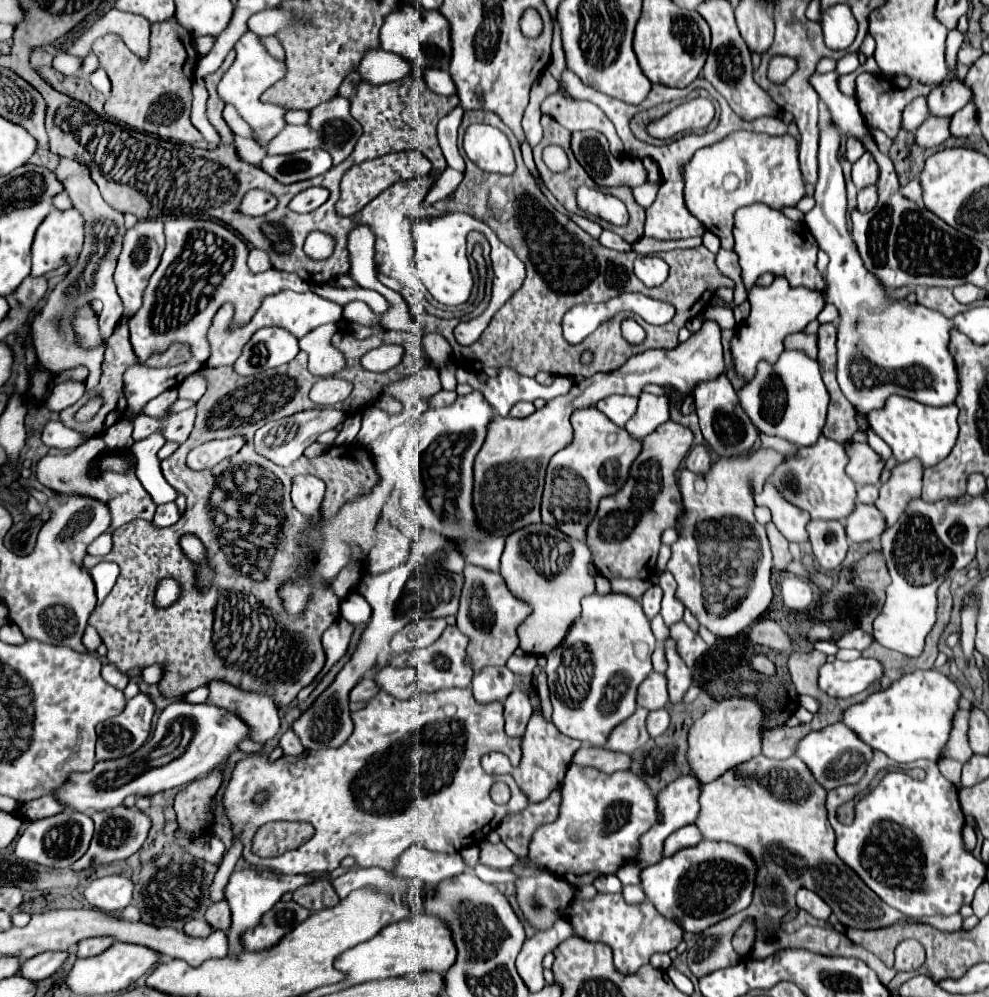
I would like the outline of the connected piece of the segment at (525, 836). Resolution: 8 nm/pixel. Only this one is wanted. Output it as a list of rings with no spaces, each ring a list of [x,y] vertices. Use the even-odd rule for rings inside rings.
[[[554,790],[542,804],[532,804],[528,808],[524,808],[520,814],[508,816],[506,820],[502,820],[502,824],[498,826],[498,834],[502,838],[502,842],[512,848],[512,852],[516,852],[518,856],[526,856],[528,854],[528,844],[532,840],[532,834],[544,826],[550,824],[558,818],[558,808],[560,808],[560,790]]]

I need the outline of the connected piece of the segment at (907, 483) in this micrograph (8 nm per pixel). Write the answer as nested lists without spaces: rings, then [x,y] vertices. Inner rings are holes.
[[[918,460],[898,464],[892,470],[890,480],[880,486],[880,498],[876,500],[876,508],[882,512],[886,526],[892,526],[900,518],[908,502],[920,496],[920,488],[922,464],[918,464]]]

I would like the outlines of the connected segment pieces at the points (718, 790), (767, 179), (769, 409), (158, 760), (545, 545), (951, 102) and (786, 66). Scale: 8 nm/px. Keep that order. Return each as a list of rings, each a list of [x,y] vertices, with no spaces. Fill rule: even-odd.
[[[756,756],[702,786],[702,812],[696,820],[702,836],[706,840],[724,840],[748,848],[758,860],[760,872],[750,908],[707,928],[688,950],[688,966],[694,976],[700,978],[737,964],[738,956],[732,956],[730,940],[746,918],[752,918],[756,924],[756,942],[752,948],[756,960],[782,950],[786,946],[786,932],[780,922],[788,914],[788,908],[796,908],[796,892],[800,888],[820,894],[846,928],[884,928],[904,920],[898,910],[886,906],[864,880],[838,858],[834,850],[836,834],[826,812],[826,794],[810,768],[796,756],[788,760]]]
[[[734,132],[726,140],[706,146],[694,154],[684,168],[684,200],[706,230],[714,232],[724,250],[734,248],[734,214],[738,208],[762,202],[774,210],[796,206],[804,196],[804,180],[798,166],[798,142],[790,134],[766,136],[754,132]],[[734,174],[736,188],[728,190],[728,176]]]
[[[784,350],[770,372],[764,372],[764,366],[758,368],[758,376],[750,384],[744,384],[738,398],[760,432],[780,436],[798,448],[816,444],[826,424],[828,390],[822,382],[818,362],[802,356],[798,350]]]
[[[172,702],[160,714],[152,738],[138,752],[134,752],[134,756],[98,762],[90,772],[70,774],[62,788],[52,794],[64,808],[72,808],[76,812],[108,810],[122,804],[130,794],[152,796],[206,776],[248,738],[250,728],[236,712],[228,712],[226,708],[214,704]]]
[[[530,524],[506,538],[502,554],[502,578],[508,590],[532,608],[532,614],[518,626],[520,648],[530,656],[542,656],[562,644],[568,628],[580,616],[580,600],[596,592],[594,578],[588,572],[590,548],[562,536],[558,528]]]
[[[954,76],[946,84],[936,86],[928,94],[928,108],[930,108],[930,114],[936,114],[936,116],[954,116],[954,112],[966,106],[970,98],[972,98],[972,90],[966,88],[964,80]]]
[[[774,56],[768,66],[768,78],[774,82],[774,84],[784,84],[790,74],[794,72],[796,68],[796,62],[788,56]]]

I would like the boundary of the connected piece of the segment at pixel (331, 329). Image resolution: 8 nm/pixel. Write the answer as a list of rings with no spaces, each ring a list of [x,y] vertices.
[[[336,324],[318,326],[300,338],[300,348],[308,352],[308,370],[314,376],[332,376],[345,366],[343,354],[332,344],[332,336],[338,332]]]

